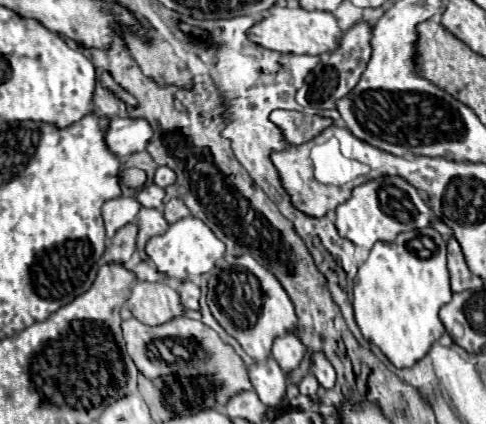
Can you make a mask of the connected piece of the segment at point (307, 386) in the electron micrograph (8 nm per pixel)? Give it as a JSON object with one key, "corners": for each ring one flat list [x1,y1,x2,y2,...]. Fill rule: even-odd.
{"corners":[[305,374,305,378,303,378,301,384,299,384,299,392,301,392,301,394,307,394,307,396,315,396,317,388,319,388,317,378,315,378,313,374]]}

